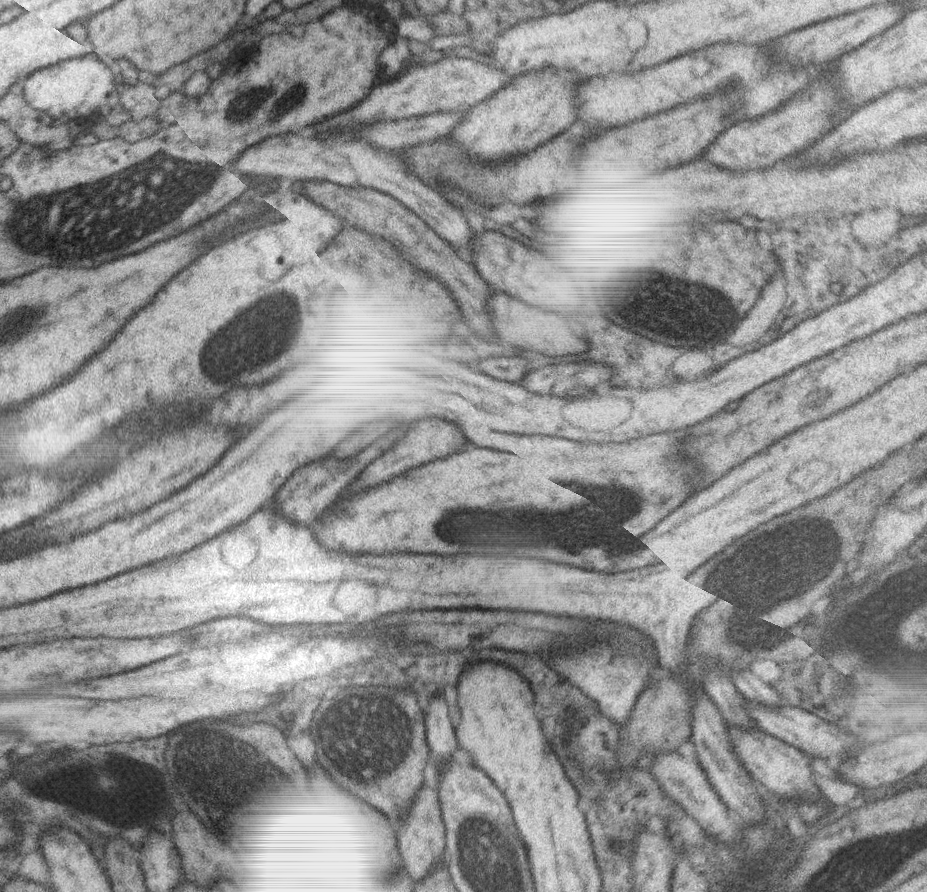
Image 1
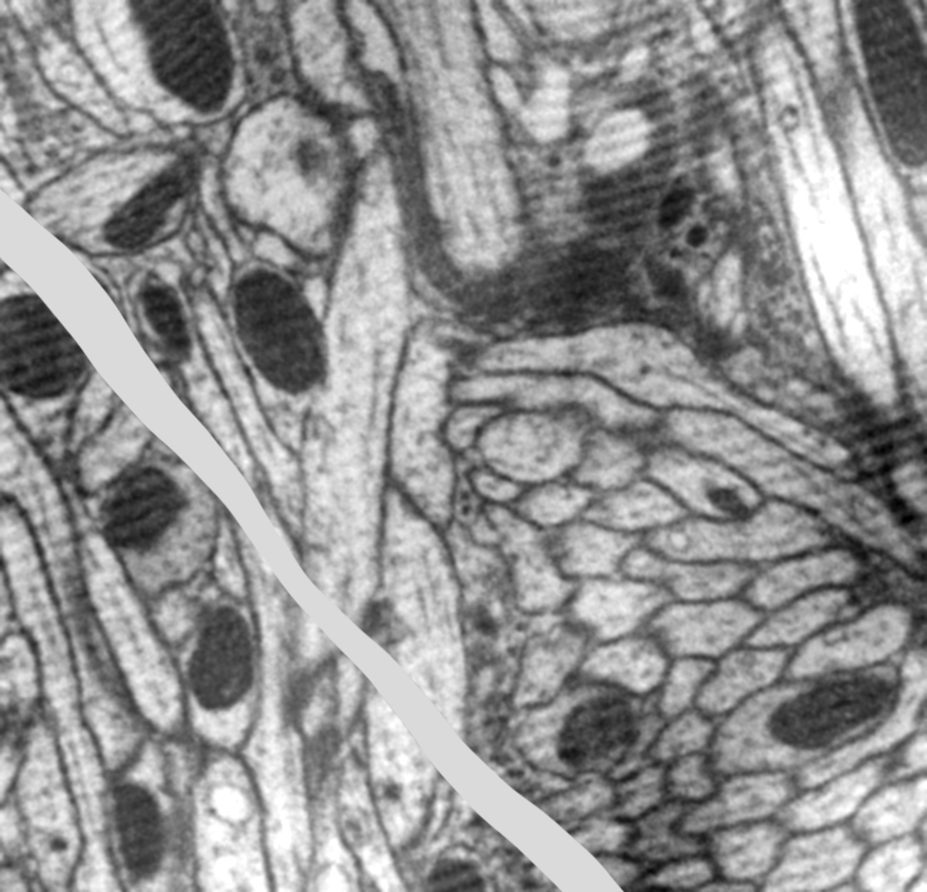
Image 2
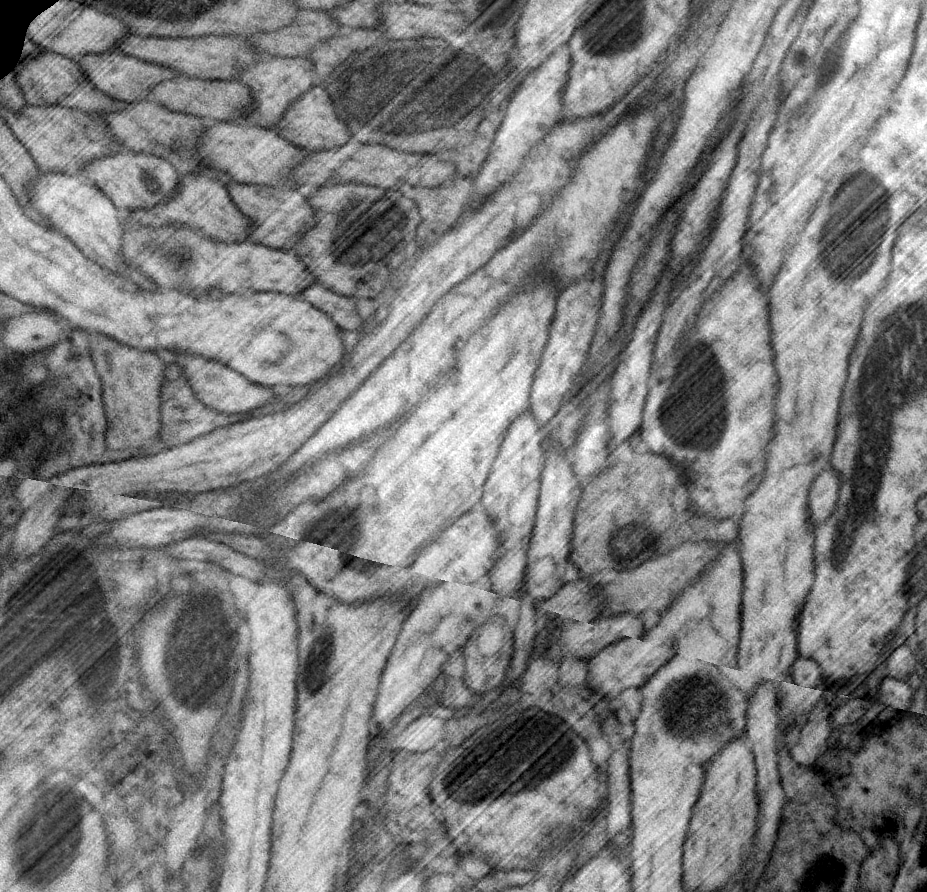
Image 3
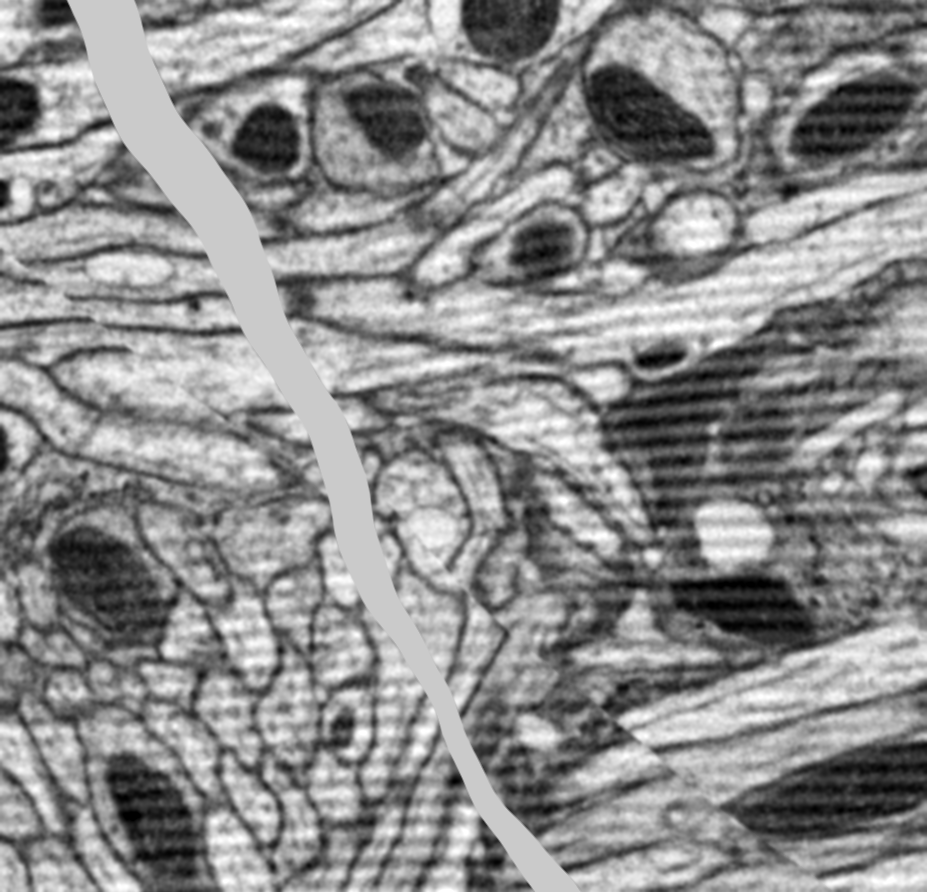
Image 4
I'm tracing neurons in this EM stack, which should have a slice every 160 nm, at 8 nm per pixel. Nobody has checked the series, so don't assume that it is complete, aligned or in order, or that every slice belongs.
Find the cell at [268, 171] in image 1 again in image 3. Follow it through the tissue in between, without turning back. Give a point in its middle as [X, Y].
[822, 493]

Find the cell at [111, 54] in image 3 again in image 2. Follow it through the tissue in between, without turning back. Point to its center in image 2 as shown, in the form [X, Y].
[789, 627]

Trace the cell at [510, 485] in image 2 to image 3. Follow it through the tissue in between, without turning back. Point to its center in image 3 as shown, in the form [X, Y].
[340, 310]

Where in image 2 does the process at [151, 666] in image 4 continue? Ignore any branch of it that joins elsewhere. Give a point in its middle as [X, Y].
[676, 696]

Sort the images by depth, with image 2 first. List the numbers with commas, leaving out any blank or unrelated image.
2, 4, 3, 1

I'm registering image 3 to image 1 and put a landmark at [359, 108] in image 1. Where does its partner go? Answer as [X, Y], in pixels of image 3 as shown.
[778, 624]

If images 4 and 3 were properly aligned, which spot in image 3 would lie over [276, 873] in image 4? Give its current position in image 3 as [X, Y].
[75, 54]

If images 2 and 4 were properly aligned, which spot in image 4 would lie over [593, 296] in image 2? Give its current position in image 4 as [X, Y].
[566, 528]

